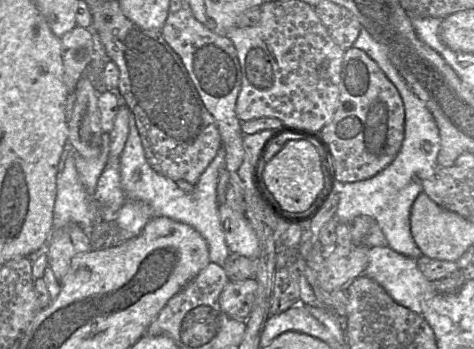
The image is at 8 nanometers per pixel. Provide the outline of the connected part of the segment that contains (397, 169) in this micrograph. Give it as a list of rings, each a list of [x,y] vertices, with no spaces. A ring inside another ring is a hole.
[[[362,28],[353,47],[365,51],[398,89],[405,108],[405,136],[396,158],[385,169],[372,178],[342,183],[339,186],[340,199],[335,218],[338,222],[349,223],[356,216],[373,217],[391,249],[418,260],[423,255],[411,234],[410,214],[415,199],[423,191],[423,182],[438,168],[437,157],[441,148],[439,129],[426,104],[412,91],[393,66],[385,48],[373,39],[366,29]],[[425,142],[431,143],[430,152],[424,151],[423,143]]]

